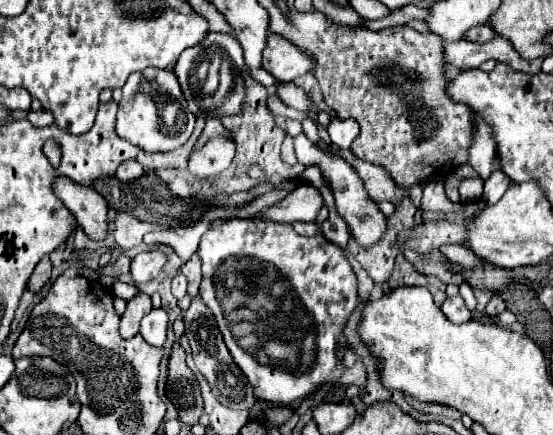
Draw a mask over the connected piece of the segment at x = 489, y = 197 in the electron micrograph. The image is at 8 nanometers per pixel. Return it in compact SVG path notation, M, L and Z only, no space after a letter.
M494 171L486 181L484 181L484 201L486 203L496 203L504 193L506 189L510 187L510 179L502 173L502 171Z

